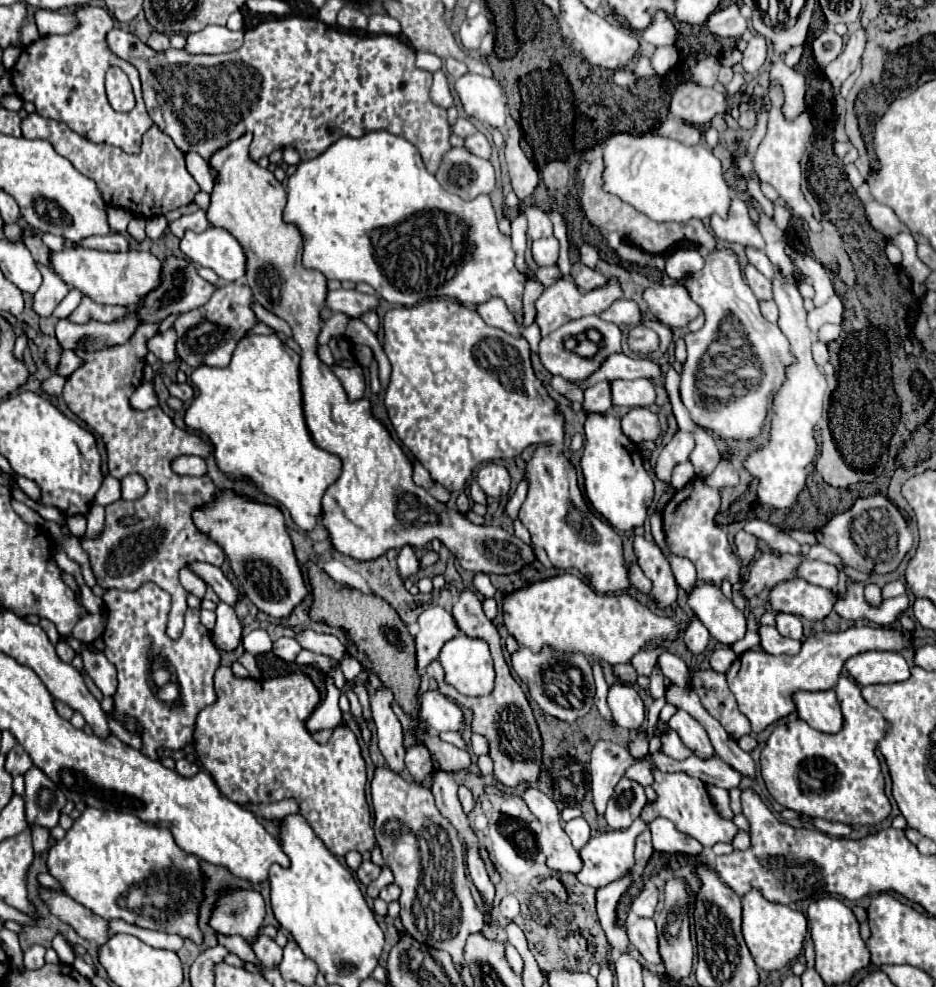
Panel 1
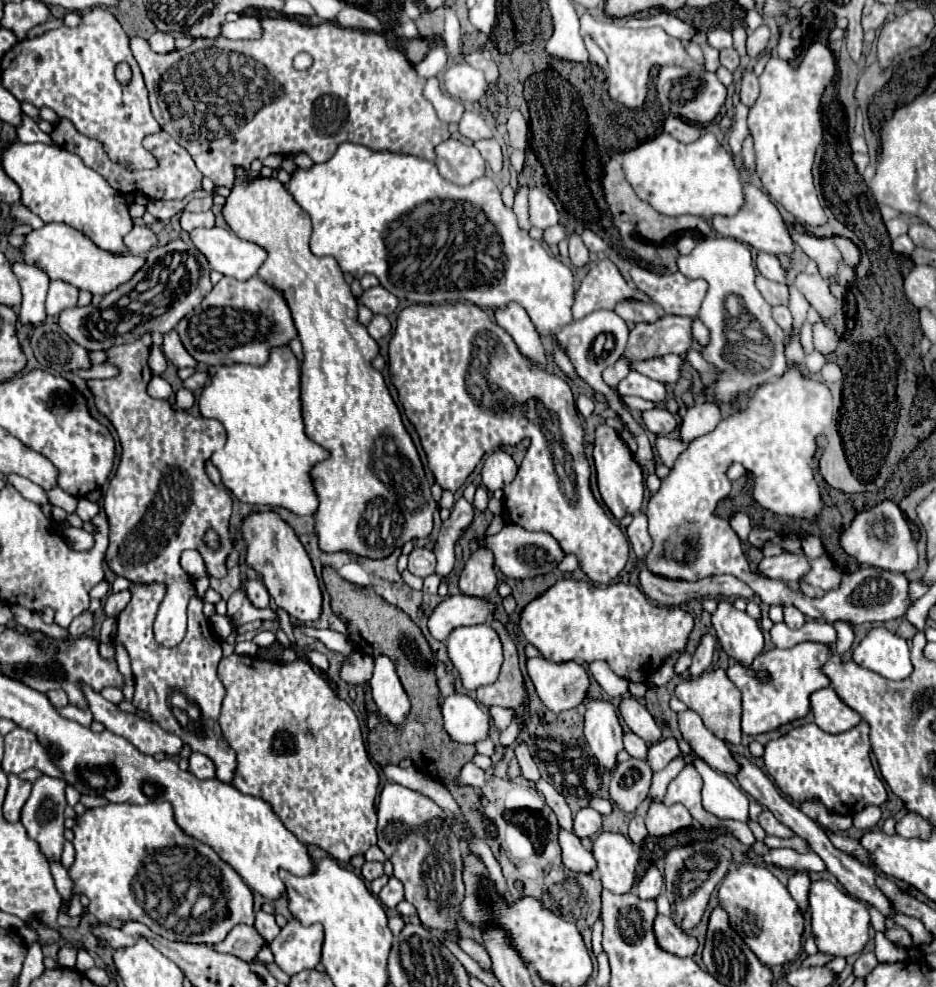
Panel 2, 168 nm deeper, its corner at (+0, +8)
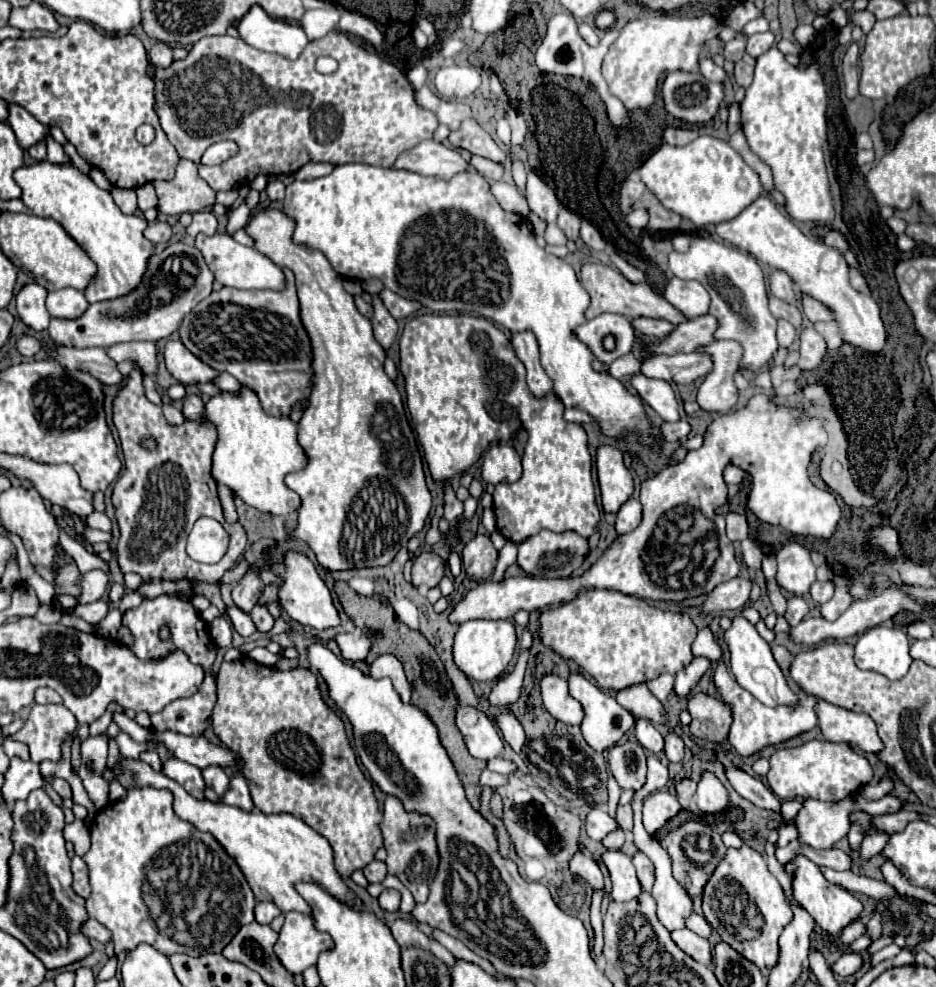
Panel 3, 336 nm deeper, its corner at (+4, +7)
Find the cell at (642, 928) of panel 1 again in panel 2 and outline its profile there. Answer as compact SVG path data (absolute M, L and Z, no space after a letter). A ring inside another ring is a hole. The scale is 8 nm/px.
M657 915L655 923L653 923L653 935L657 939L657 945L663 951L669 951L679 957L691 957L697 949L697 939L691 935L685 935L673 923L673 919L669 919L665 915Z

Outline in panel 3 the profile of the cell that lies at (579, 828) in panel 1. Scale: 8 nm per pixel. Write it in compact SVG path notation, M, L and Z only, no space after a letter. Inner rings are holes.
M593 808L585 820L585 828L587 828L587 834L593 838L593 840L603 840L609 832L617 830L619 824L617 820L613 820L605 810L601 808Z

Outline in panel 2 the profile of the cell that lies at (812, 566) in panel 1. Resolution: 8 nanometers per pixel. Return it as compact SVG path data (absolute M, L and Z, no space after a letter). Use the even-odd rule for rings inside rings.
M783 551L779 557L767 557L759 563L759 573L769 579L799 581L809 573L809 561L805 555Z

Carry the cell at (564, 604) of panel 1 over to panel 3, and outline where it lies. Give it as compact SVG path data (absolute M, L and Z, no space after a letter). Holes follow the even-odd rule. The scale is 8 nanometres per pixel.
M589 590L573 602L541 614L543 644L591 674L599 688L615 692L649 682L663 672L677 674L693 660L691 644L695 636L697 626L685 612L661 610L641 598L613 590Z

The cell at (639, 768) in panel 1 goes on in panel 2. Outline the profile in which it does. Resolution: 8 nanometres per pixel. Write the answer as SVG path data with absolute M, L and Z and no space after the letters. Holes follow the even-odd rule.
M667 737L661 739L657 743L653 743L647 751L647 763L651 767L651 771L661 771L673 757L679 755L679 747L677 747L677 739L675 737Z

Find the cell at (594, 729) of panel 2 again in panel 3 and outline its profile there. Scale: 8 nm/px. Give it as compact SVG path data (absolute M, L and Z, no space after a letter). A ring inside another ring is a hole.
M571 672L567 682L569 682L569 694L575 700L579 700L583 704L583 710L585 710L585 720L581 724L581 730L583 730L587 744L597 752L605 752L607 748L615 746L621 740L621 736L635 724L633 714L627 712L623 706L619 706L619 702L613 696L601 692L595 684L585 680L585 676L581 672Z

